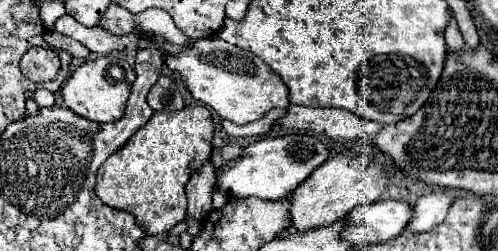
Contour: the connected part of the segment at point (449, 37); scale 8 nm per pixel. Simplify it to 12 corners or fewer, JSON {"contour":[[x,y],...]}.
{"contour":[[456,20],[446,28],[446,42],[452,54],[464,48]]}

